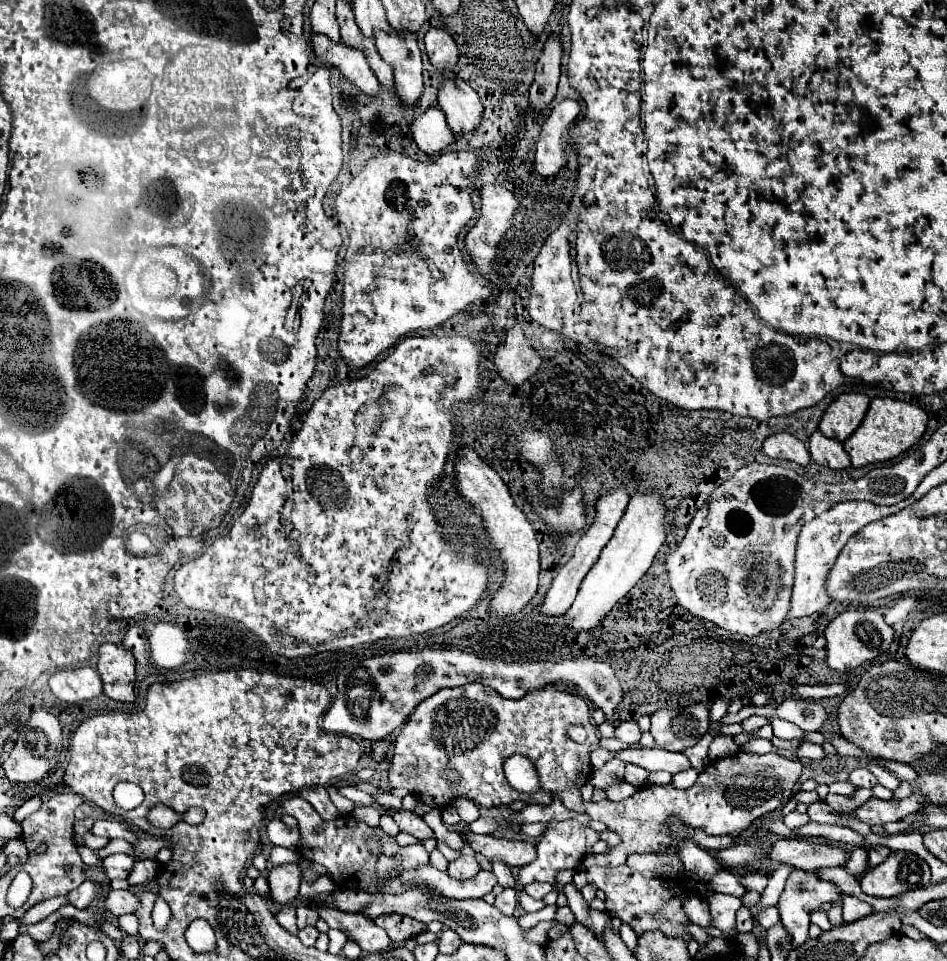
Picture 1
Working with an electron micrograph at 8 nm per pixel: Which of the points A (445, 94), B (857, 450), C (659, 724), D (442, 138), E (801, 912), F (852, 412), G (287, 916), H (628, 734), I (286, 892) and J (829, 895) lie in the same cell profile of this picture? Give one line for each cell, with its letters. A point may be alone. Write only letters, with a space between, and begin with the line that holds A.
A
B
C
D
E J
F
G
H
I

